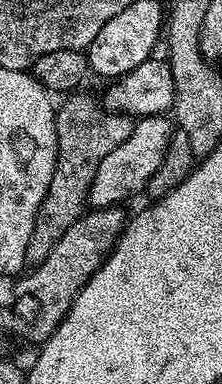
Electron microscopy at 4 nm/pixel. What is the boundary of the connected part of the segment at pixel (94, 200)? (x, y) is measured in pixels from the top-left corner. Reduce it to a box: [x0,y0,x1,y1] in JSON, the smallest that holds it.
[88,115,174,209]

